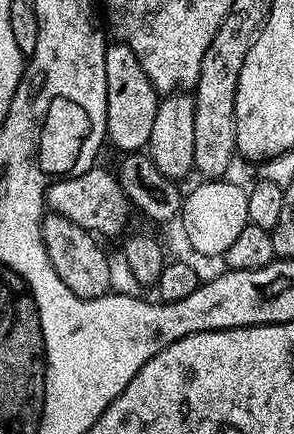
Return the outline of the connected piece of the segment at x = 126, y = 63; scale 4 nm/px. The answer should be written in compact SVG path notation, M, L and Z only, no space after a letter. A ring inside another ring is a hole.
M112 43L106 51L106 134L121 154L127 155L143 150L150 139L150 130L154 127L154 115L158 111L160 101L156 89L150 83L146 71L142 71L142 63L123 43Z

